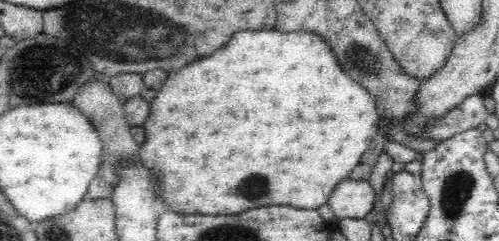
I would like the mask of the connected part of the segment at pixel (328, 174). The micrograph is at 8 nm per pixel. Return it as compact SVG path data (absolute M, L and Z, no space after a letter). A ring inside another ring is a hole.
M242 30L236 32L232 39L217 51L213 51L207 57L199 57L196 61L180 68L179 71L168 73L167 81L150 101L150 112L143 123L145 128L145 143L140 146L140 161L145 167L151 167L154 177L160 179L160 197L163 203L175 211L184 213L200 213L201 215L231 215L241 213L251 207L263 207L263 205L286 205L297 208L317 208L327 199L333 191L333 187L350 177L351 172L363 157L363 153L369 147L369 141L380 133L381 121L376 108L376 97L373 97L365 87L361 87L357 81L351 81L349 75L343 73L339 67L339 60L332 52L329 42L323 36L317 36L313 32L305 30L281 32L271 30Z

